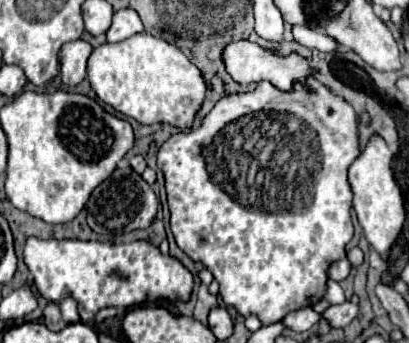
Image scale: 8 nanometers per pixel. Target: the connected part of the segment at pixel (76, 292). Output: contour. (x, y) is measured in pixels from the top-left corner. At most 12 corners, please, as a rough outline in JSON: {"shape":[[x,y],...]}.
{"shape":[[40,240],[24,262],[48,302],[188,302],[192,272],[148,240]]}

